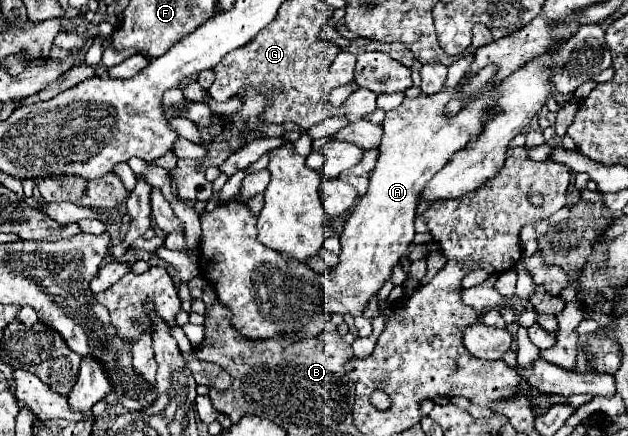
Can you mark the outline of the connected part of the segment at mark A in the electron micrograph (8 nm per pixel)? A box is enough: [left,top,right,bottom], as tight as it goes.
[200,66,496,340]

